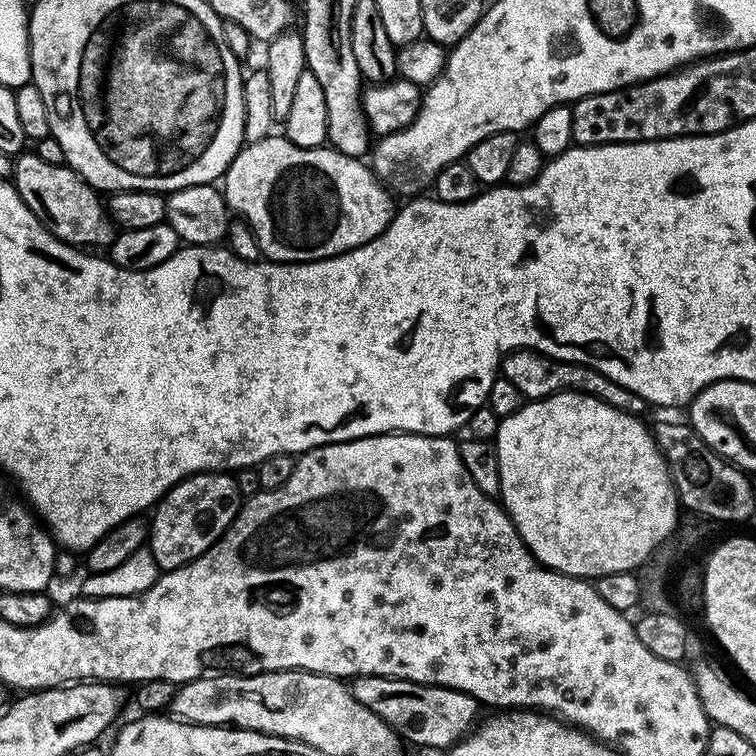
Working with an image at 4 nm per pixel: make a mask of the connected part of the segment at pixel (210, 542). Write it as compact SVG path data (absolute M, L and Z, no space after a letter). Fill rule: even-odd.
M198 472L178 481L151 513L146 548L152 553L158 568L165 572L181 568L210 550L240 513L241 503L242 495L235 475L228 472Z

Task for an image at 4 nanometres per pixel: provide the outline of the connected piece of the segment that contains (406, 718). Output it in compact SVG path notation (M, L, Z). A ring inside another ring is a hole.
M357 676L350 684L354 698L366 706L366 710L372 710L382 718L403 738L409 745L417 744L420 748L441 748L447 750L460 740L463 740L478 723L481 705L465 692L459 692L453 688L443 688L437 684L419 684L393 676Z

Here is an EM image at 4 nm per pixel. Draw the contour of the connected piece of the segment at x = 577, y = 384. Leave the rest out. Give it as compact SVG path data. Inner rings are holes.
M519 348L517 352L507 353L502 365L502 374L510 382L514 382L514 386L518 386L518 390L522 390L522 394L528 400L541 400L556 392L585 392L586 395L596 396L602 402L623 412L644 414L644 411L649 411L650 408L650 405L638 394L618 386L618 382L606 378L606 374L585 364L555 360L552 356L534 352L530 348Z

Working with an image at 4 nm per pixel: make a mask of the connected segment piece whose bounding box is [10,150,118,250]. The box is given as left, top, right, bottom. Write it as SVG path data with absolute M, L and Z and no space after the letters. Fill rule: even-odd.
M28 150L15 157L10 177L16 185L16 193L30 206L30 210L46 227L68 244L87 246L92 250L111 245L118 235L101 193L84 183L75 170L64 164L42 162L35 151ZM100 199L102 199L100 201ZM89 244L89 245L88 245Z

